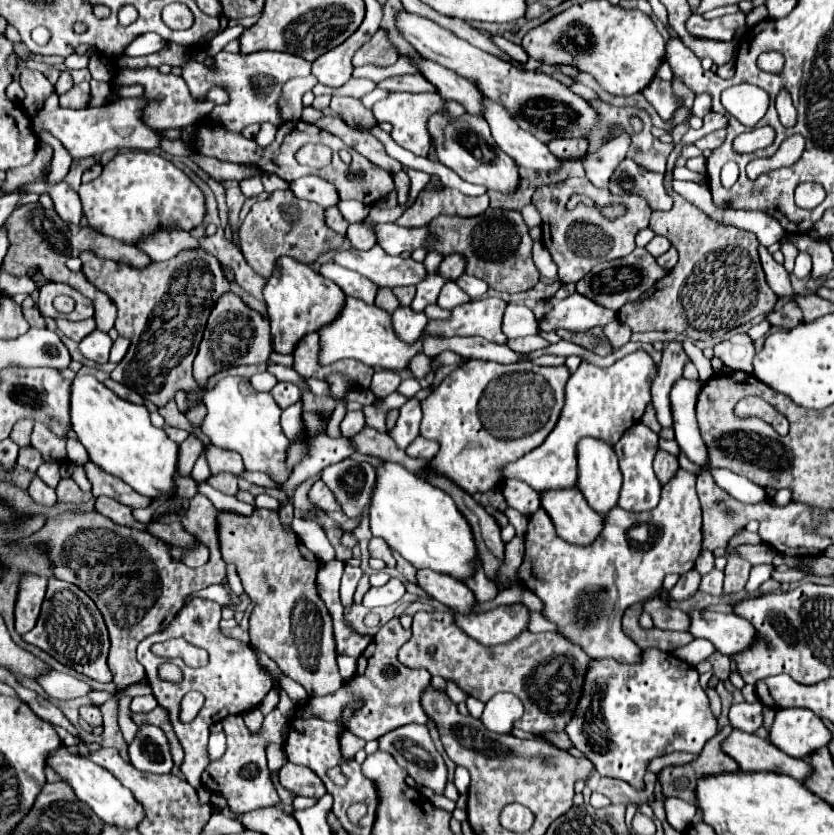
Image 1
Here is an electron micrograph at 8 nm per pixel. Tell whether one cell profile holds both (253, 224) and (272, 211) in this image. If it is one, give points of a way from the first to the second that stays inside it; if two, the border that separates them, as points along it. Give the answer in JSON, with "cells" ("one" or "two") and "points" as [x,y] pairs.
{"cells":"one","points":[[262,218]]}

